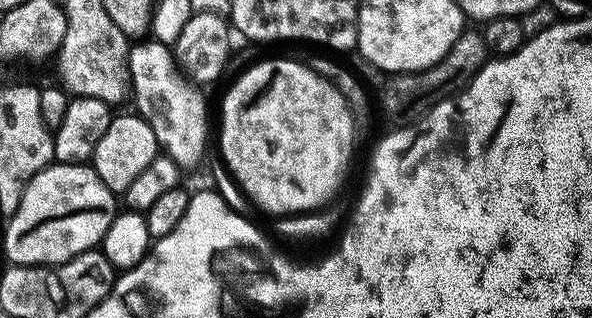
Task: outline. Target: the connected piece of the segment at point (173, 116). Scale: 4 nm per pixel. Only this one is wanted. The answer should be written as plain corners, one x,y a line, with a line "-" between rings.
155,41
137,43
140,44
133,44
129,48
128,55
132,99
135,99
137,107
135,110
154,129
161,150
175,161
177,167
187,171
201,161
206,149
208,109
204,95
193,80
180,72
175,54
167,44

